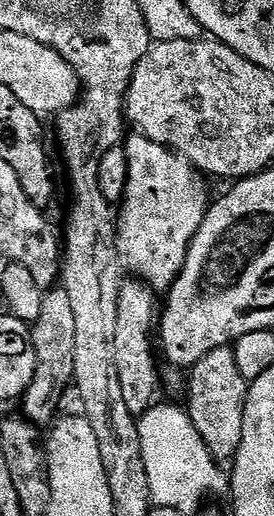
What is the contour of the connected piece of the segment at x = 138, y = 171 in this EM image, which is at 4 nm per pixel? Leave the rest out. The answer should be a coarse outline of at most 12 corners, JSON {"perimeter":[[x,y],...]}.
{"perimeter":[[125,141],[126,268],[163,295],[213,197],[174,149]]}

